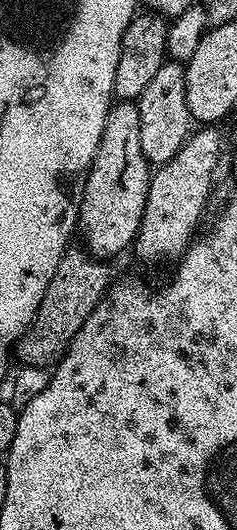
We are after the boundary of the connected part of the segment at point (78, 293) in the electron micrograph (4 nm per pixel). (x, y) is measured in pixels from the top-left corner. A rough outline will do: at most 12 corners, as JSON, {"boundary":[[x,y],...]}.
{"boundary":[[81,248],[60,259],[16,346],[23,366],[57,365],[112,284]]}

